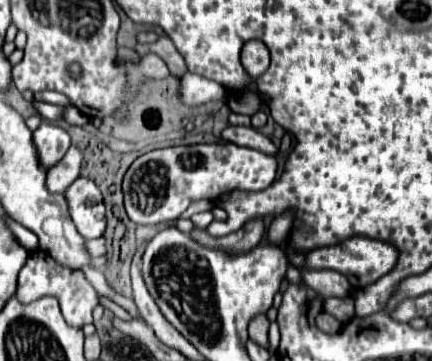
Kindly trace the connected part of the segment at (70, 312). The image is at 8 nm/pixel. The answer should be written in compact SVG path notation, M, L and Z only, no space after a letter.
M32 250L28 254L28 260L26 260L24 268L20 270L16 298L20 302L28 304L28 302L34 302L34 300L38 300L42 296L58 298L60 308L62 308L62 316L66 318L66 322L70 326L76 326L76 328L82 328L84 324L92 322L92 308L98 304L96 290L88 284L88 280L84 278L84 274L80 270L70 270L66 266L60 266L44 250Z

